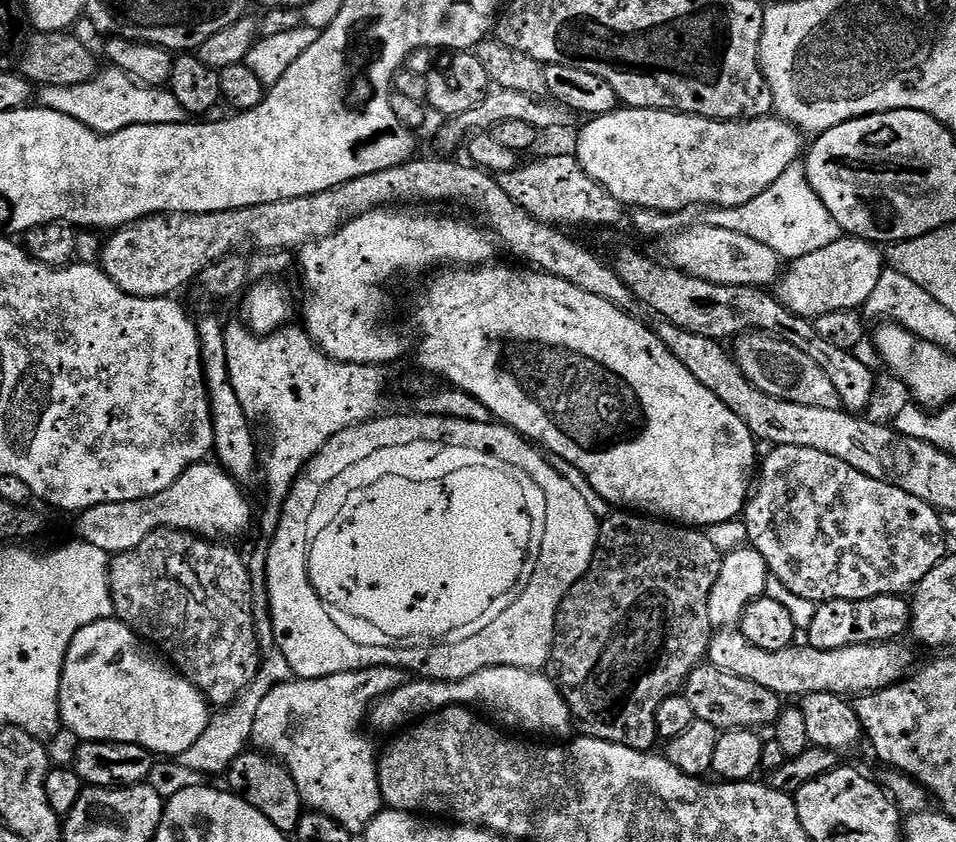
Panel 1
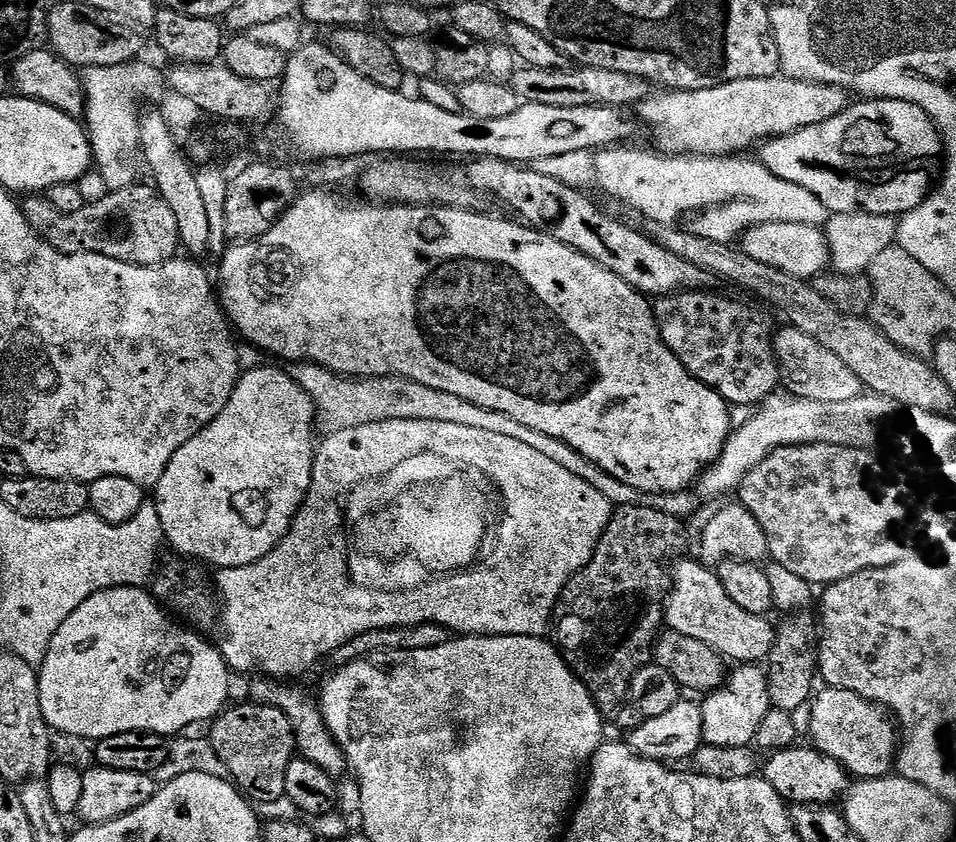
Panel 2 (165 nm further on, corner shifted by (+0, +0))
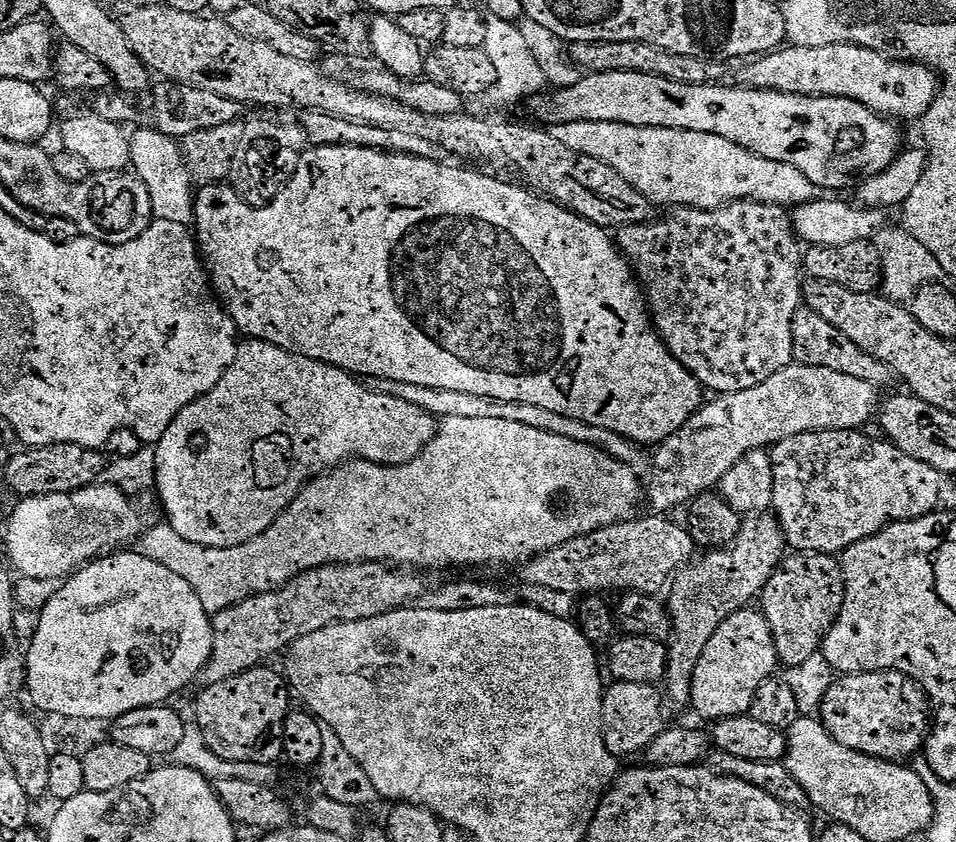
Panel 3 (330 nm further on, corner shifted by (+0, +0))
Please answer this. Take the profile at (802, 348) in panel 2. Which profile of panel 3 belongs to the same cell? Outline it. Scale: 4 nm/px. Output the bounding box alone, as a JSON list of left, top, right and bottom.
[792,306,894,390]

